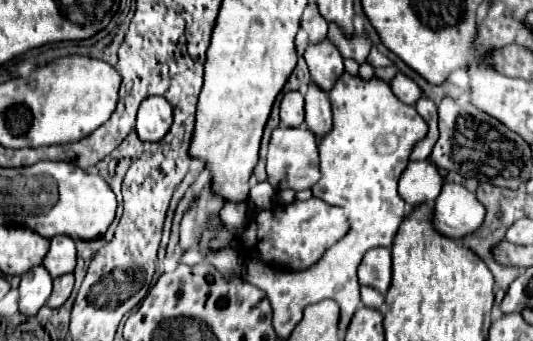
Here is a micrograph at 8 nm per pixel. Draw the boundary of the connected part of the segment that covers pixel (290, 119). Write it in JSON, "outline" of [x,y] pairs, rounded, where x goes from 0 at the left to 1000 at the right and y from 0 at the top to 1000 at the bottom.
{"outline":[[[542,267],[527,296],[527,355],[538,372],[561,372],[572,349],[568,326],[568,279],[561,267]]]}

